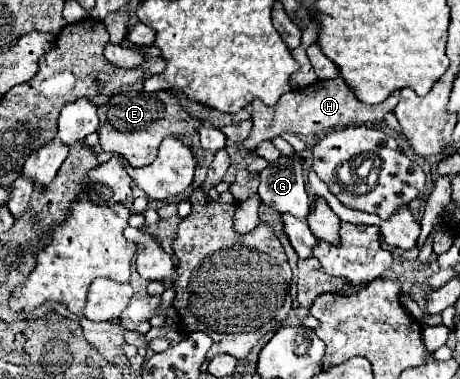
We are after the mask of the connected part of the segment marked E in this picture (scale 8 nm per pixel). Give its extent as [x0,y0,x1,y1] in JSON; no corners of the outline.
[97,91,203,167]

